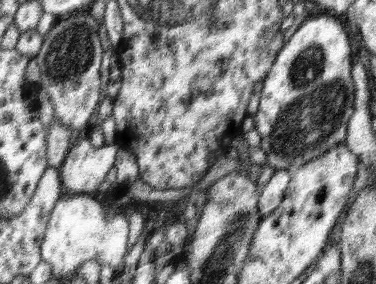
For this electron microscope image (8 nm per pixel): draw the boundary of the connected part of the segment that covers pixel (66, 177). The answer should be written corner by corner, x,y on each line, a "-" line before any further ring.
87,135
77,138
75,147
66,155
66,162
59,168
63,192
92,193
104,183
113,163
117,148
109,145
105,149
96,148

